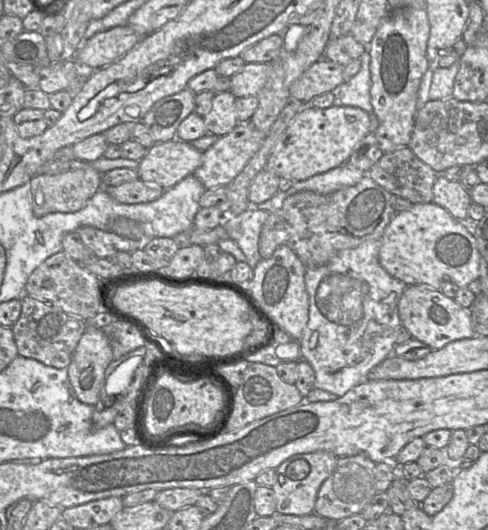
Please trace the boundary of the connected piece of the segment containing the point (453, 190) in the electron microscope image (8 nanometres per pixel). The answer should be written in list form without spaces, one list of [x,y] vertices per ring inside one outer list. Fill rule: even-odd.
[[[438,175],[433,186],[433,202],[446,209],[455,219],[462,221],[468,217],[472,200],[469,191],[459,181],[450,181]]]

